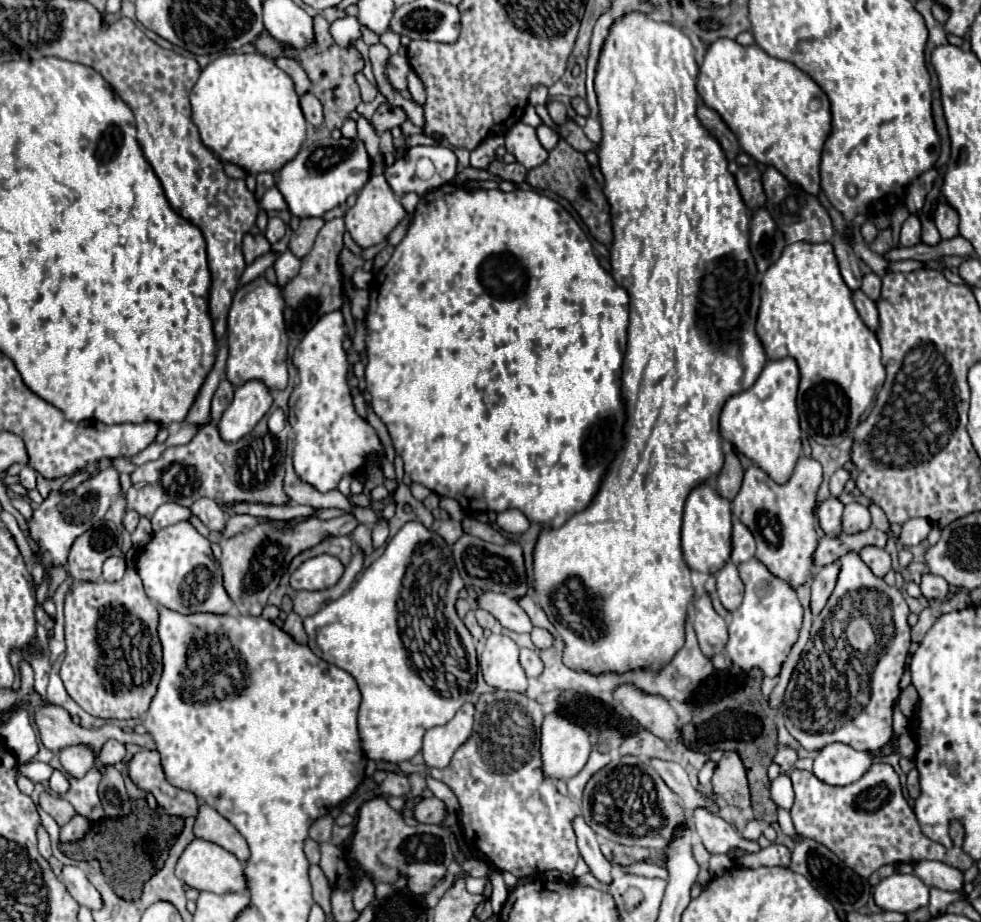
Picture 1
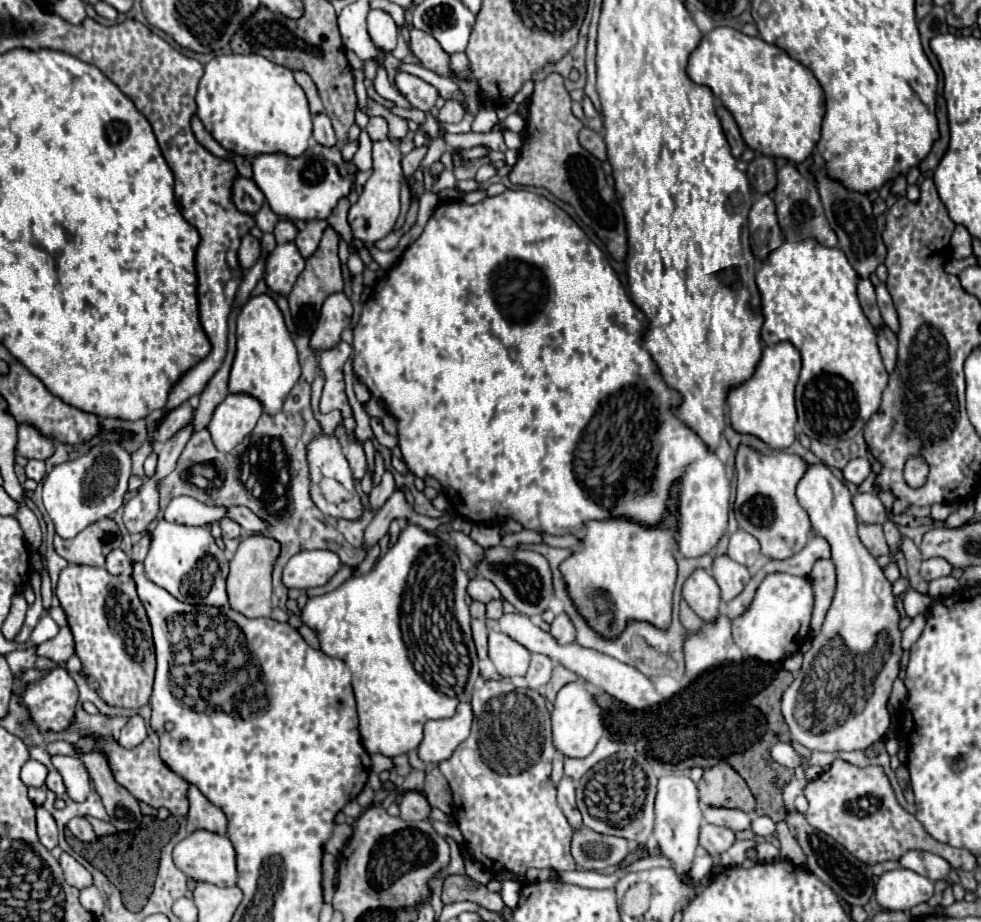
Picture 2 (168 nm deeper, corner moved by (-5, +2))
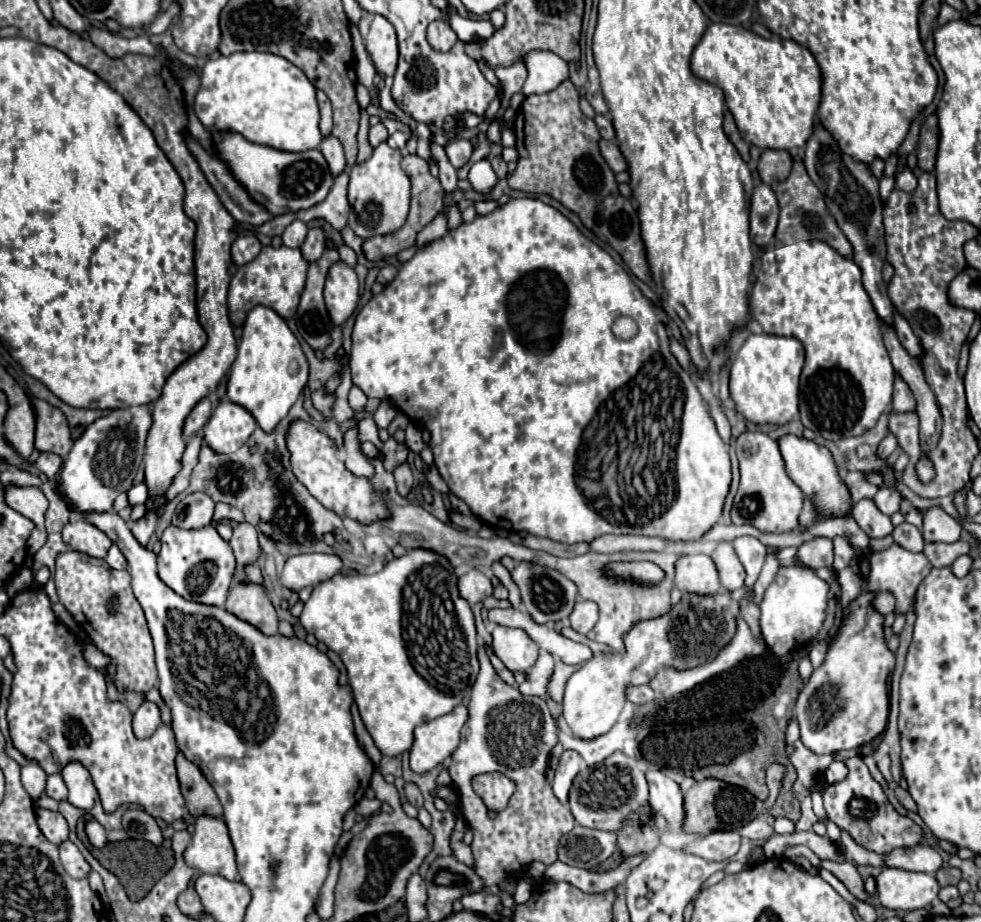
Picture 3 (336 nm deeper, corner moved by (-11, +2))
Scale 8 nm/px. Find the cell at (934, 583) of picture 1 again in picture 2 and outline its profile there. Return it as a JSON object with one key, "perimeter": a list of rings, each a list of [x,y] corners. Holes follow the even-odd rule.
{"perimeter":[[[931,558],[931,560],[921,562],[921,576],[925,582],[931,582],[931,580],[937,580],[943,576],[951,576],[951,570],[953,568],[943,558]]]}

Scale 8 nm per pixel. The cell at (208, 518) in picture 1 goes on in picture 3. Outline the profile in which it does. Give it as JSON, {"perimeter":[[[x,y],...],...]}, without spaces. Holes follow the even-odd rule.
{"perimeter":[[[241,522],[237,528],[233,528],[233,536],[229,540],[235,560],[237,560],[237,570],[233,574],[233,582],[247,582],[247,576],[243,572],[243,568],[247,564],[255,564],[259,558],[259,538],[257,538],[257,530],[255,526],[251,526],[249,522]]]}

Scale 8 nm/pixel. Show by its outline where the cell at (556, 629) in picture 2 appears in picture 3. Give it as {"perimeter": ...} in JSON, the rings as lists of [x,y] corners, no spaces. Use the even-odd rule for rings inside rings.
{"perimeter":[[[577,600],[573,614],[569,616],[569,624],[579,634],[587,634],[599,618],[599,608],[591,600]]]}

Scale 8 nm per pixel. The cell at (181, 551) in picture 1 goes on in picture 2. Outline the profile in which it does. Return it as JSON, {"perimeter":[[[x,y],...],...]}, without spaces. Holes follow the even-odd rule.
{"perimeter":[[[161,520],[157,528],[151,532],[149,554],[143,562],[145,574],[151,582],[165,588],[171,596],[185,604],[209,604],[209,606],[225,606],[225,578],[229,572],[229,562],[223,550],[215,544],[211,532],[207,528],[193,526],[177,526],[175,522]]]}

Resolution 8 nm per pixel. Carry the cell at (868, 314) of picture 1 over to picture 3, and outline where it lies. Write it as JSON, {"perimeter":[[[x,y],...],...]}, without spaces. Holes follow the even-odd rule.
{"perimeter":[[[895,376],[895,390],[893,390],[893,402],[891,402],[893,412],[915,412],[915,398],[909,390],[909,386]]]}

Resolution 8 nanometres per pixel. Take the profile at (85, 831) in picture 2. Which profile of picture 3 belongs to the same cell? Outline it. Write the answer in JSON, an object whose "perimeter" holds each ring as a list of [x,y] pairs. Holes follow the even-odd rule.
{"perimeter":[[[97,820],[87,822],[85,830],[87,830],[87,836],[89,836],[89,842],[91,842],[95,848],[103,848],[103,846],[107,844],[107,832],[105,832],[105,828],[103,828]]]}

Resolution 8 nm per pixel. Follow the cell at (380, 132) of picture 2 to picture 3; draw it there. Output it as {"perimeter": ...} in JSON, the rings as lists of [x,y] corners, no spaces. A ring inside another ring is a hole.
{"perimeter":[[[379,122],[379,124],[375,124],[375,126],[371,126],[369,128],[369,144],[375,148],[375,146],[379,146],[381,142],[385,142],[387,140],[387,128]]]}

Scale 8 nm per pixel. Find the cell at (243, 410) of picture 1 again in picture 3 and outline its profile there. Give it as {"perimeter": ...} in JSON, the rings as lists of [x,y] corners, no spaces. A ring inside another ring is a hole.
{"perimeter":[[[223,400],[203,426],[203,442],[217,454],[239,450],[257,428],[255,418],[239,404]]]}

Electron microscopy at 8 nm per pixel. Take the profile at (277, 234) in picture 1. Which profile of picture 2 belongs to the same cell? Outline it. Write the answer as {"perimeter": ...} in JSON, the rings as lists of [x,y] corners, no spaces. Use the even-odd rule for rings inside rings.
{"perimeter":[[[279,220],[273,234],[277,238],[277,244],[285,244],[285,242],[291,242],[297,236],[297,228],[289,220]]]}

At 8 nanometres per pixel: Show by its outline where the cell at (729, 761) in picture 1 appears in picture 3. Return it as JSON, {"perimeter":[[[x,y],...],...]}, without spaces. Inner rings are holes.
{"perimeter":[[[707,778],[695,782],[683,800],[683,808],[687,810],[687,818],[683,818],[683,832],[687,834],[707,834],[711,830],[735,830],[755,820],[763,812],[763,802],[753,798],[747,790],[739,786],[725,784],[715,778]]]}

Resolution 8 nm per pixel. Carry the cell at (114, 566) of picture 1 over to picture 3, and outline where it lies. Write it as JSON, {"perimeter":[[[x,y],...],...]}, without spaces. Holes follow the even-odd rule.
{"perimeter":[[[115,544],[109,548],[109,554],[107,554],[105,562],[115,570],[125,570],[127,568],[127,560],[125,560],[125,556],[121,554],[121,550]]]}

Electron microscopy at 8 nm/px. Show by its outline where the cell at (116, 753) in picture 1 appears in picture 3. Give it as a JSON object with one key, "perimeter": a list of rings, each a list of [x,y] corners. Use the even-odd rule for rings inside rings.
{"perimeter":[[[143,702],[133,716],[133,732],[137,738],[149,738],[161,724],[161,710],[153,702]]]}

